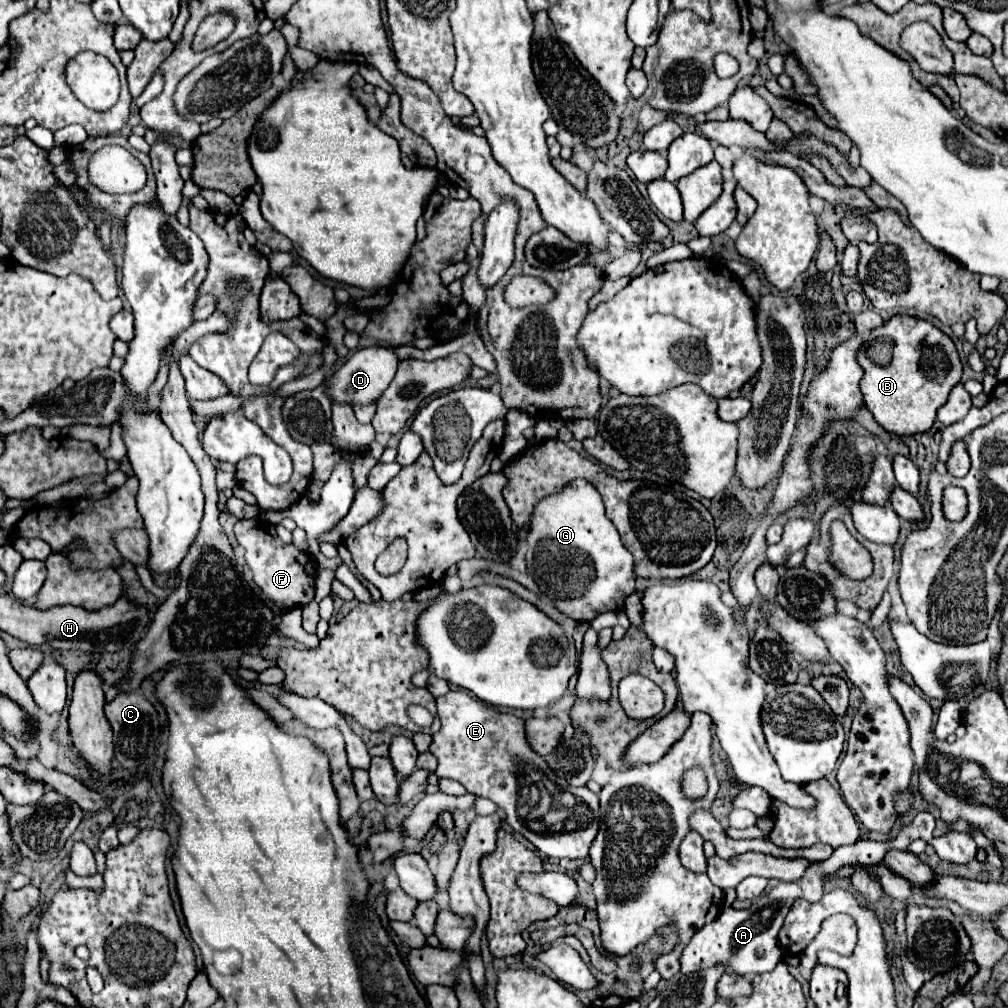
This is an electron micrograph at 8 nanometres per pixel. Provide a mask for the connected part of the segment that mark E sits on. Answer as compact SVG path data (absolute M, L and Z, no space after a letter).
M466 690L449 691L438 697L436 707L441 728L440 732L432 736L430 752L438 758L438 768L436 768L438 778L458 780L468 792L492 800L498 808L504 810L506 822L526 840L530 840L540 854L550 858L570 858L570 860L588 856L588 844L592 844L600 826L598 796L590 792L590 798L586 798L586 802L572 796L574 788L568 790L566 782L560 780L548 768L546 760L536 750L532 750L526 738L522 718L502 712L494 706L488 706Z

